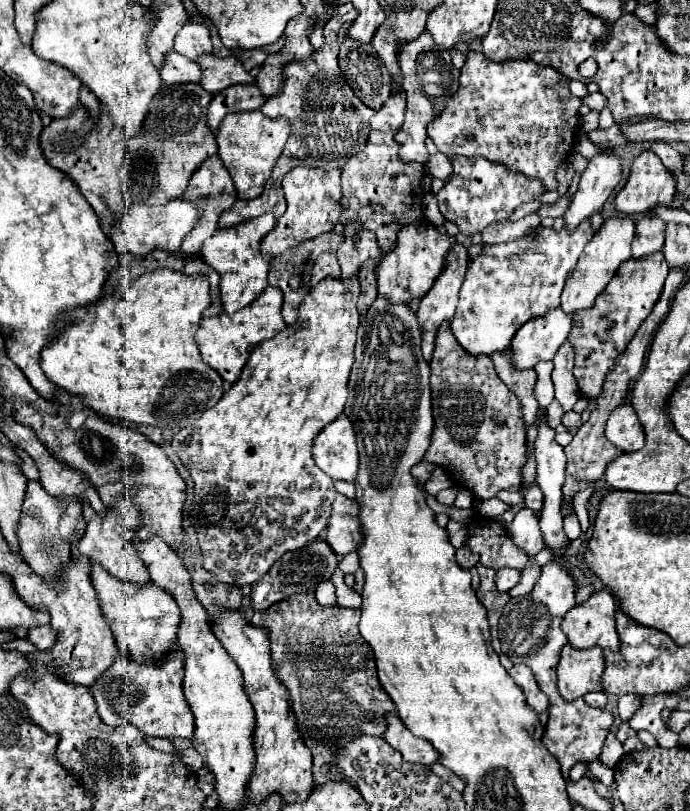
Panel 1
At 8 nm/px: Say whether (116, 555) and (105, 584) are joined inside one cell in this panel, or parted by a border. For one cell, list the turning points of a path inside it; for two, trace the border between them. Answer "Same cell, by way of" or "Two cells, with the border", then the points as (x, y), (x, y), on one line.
Two cells, with the border (90, 562), (100, 563), (100, 566), (103, 566), (111, 575), (113, 575), (113, 577), (122, 579), (123, 581), (138, 584), (148, 584), (150, 580)

